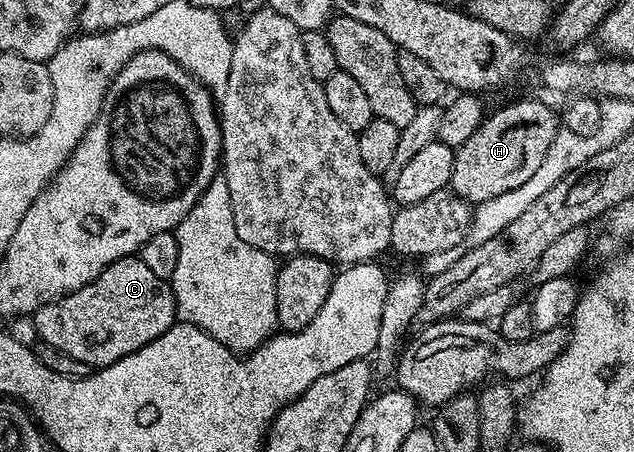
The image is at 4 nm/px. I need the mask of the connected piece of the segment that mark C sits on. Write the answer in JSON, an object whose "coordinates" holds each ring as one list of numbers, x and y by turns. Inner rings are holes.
{"coordinates":[[131,257,108,265,100,277,44,305,32,318,41,342,101,369,156,341,174,326,177,313,178,300,169,282,156,277,140,257]]}

